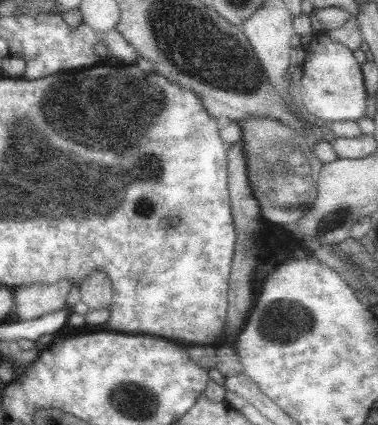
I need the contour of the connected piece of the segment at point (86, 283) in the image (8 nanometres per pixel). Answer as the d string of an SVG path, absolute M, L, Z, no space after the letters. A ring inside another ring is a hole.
M95 269L85 275L78 285L81 293L80 301L88 305L90 310L108 309L112 300L112 285L106 271Z

